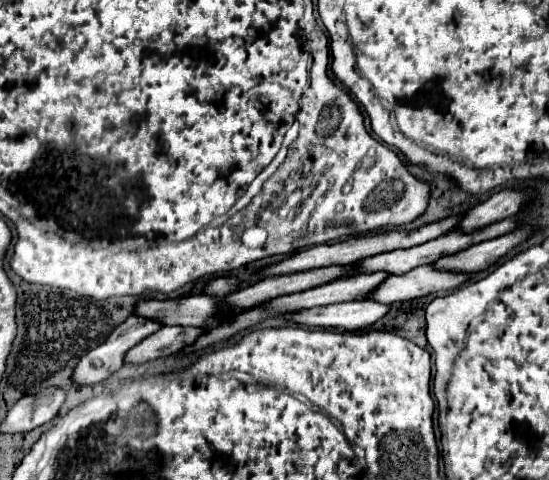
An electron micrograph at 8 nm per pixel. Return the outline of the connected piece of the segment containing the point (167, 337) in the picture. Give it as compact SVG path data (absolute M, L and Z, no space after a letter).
M160 327L156 333L152 333L150 337L146 337L144 341L140 341L136 347L132 347L126 355L124 355L124 363L130 365L142 365L146 361L154 361L158 357L168 357L178 353L182 347L192 345L196 341L196 337L202 333L204 329L200 327Z

